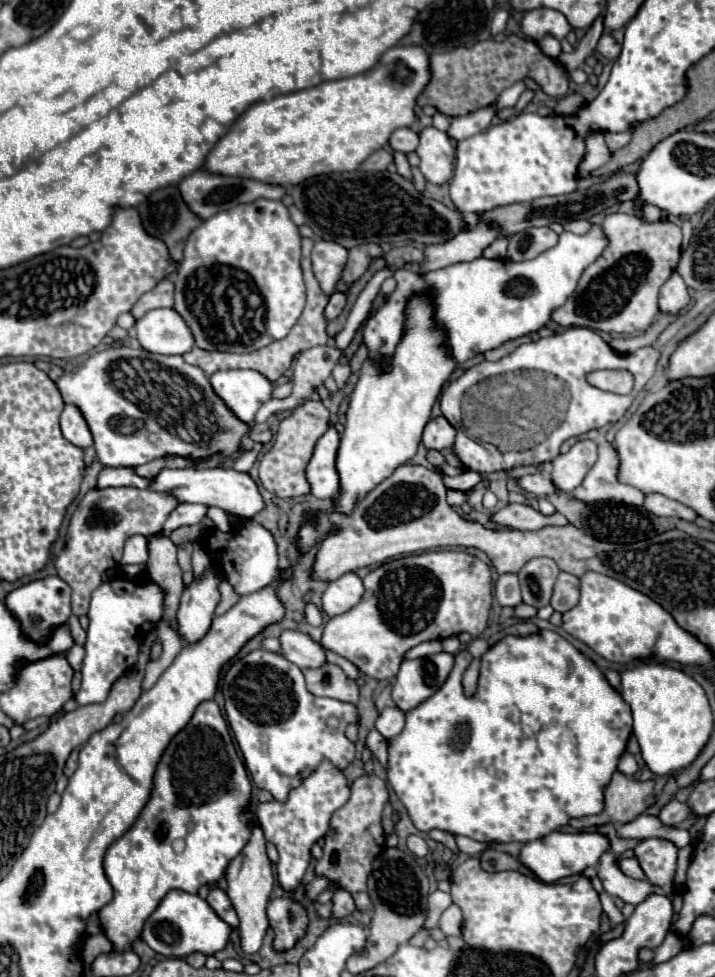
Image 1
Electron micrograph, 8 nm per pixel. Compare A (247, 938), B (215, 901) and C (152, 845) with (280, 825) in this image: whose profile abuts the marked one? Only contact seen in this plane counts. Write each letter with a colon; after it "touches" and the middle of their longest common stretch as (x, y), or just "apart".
A: touches (263, 833)
B: apart
C: touches (256, 816)

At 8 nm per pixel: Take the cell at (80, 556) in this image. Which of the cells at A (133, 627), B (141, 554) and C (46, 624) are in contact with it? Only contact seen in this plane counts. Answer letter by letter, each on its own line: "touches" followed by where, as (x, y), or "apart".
A: touches (90, 598)
B: touches (125, 543)
C: touches (70, 591)

